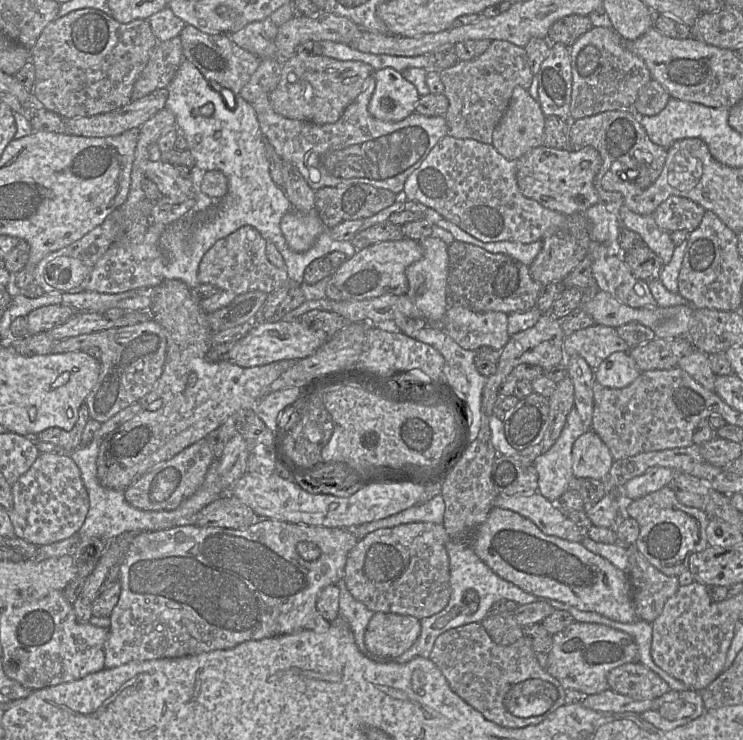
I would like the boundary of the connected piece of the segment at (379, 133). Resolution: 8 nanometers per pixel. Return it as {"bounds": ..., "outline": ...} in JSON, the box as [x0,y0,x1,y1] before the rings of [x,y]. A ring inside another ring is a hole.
{"bounds":[251,75,447,195],"outline":[[[371,75],[367,79],[367,87],[348,105],[339,120],[329,124],[290,119],[276,113],[270,103],[270,93],[262,93],[251,104],[256,111],[260,129],[266,140],[282,160],[292,163],[299,170],[313,190],[326,186],[365,183],[399,195],[404,190],[409,175],[420,166],[435,144],[447,135],[447,122],[444,116],[428,117],[417,112],[398,122],[376,119],[368,111],[375,84],[375,79]]]}

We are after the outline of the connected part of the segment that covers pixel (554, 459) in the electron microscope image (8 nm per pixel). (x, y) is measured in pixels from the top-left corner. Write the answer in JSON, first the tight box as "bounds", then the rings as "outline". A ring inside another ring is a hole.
{"bounds":[533,408,587,502],"outline":[[[572,408],[558,440],[533,462],[538,472],[538,492],[550,502],[556,502],[568,490],[569,482],[574,477],[573,444],[587,430],[577,409]]]}

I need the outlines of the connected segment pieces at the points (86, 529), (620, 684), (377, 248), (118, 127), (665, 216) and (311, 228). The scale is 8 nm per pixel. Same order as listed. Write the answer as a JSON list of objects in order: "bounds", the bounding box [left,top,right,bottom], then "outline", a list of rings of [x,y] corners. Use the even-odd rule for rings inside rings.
[{"bounds":[69,439,225,541],"outline":[[[93,439],[90,444],[81,445],[69,453],[71,459],[80,469],[83,484],[89,496],[89,511],[82,527],[77,532],[80,538],[96,537],[110,541],[122,533],[131,531],[154,532],[179,526],[194,525],[199,511],[225,494],[218,475],[220,459],[217,459],[209,467],[205,480],[198,491],[184,500],[175,510],[144,511],[137,509],[126,501],[124,490],[106,488],[100,484],[97,477],[97,457],[101,443],[102,439]]]},{"bounds":[607,662,670,700],"outline":[[[639,662],[613,668],[607,675],[608,689],[634,700],[652,700],[670,690],[669,685],[655,672]]]},{"bounds":[326,238,423,301],"outline":[[[403,238],[383,241],[357,251],[334,270],[326,286],[326,297],[334,301],[365,300],[386,294],[403,295],[409,288],[406,269],[423,256],[419,241]]]},{"bounds":[64,88,167,137],"outline":[[[161,88],[110,112],[64,120],[70,134],[86,137],[116,136],[129,129],[140,128],[166,106],[167,98],[167,88]]]},{"bounds":[653,196,705,232],"outline":[[[672,196],[662,202],[653,213],[657,226],[667,232],[694,231],[701,223],[705,210],[692,200]]]},{"bounds":[280,210,327,252],"outline":[[[291,210],[283,216],[280,228],[287,245],[295,252],[309,250],[317,238],[327,230],[316,211],[297,210]]]}]

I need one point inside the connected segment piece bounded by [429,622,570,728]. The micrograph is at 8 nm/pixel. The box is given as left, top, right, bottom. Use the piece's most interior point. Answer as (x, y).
(506, 684)

